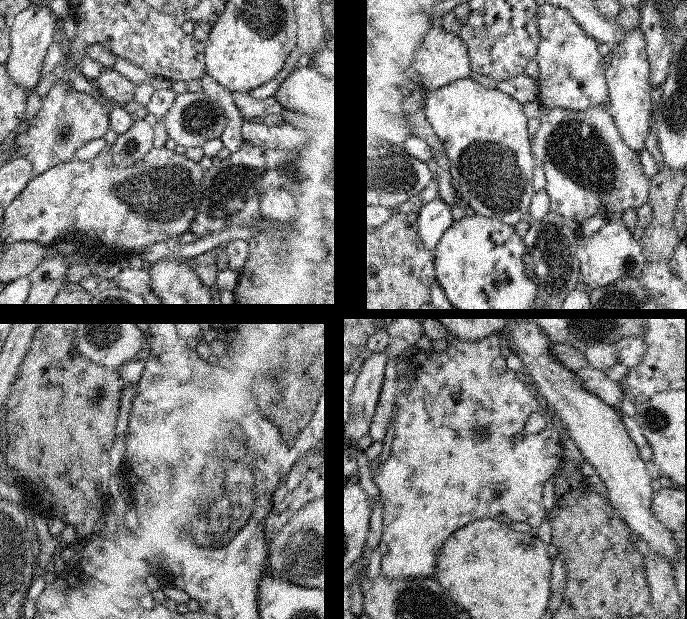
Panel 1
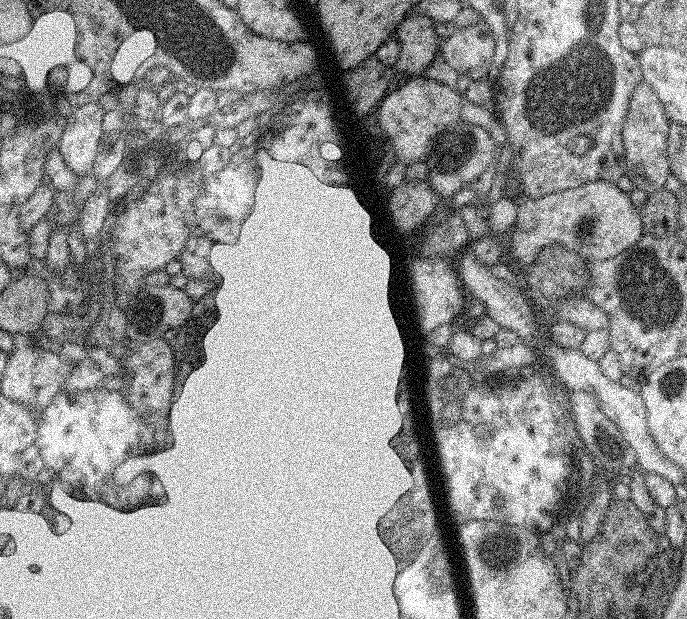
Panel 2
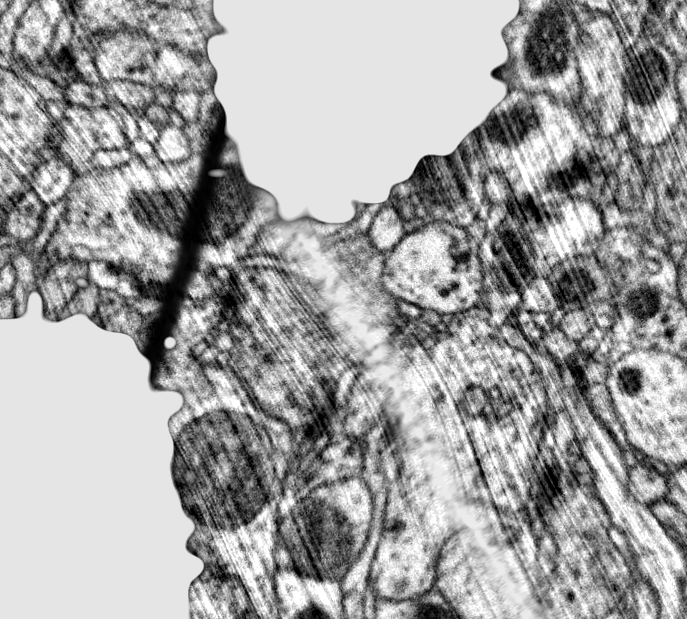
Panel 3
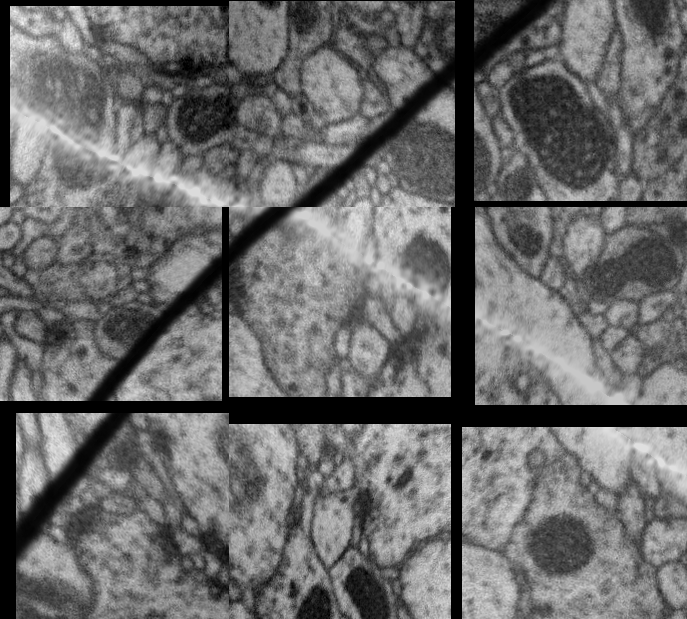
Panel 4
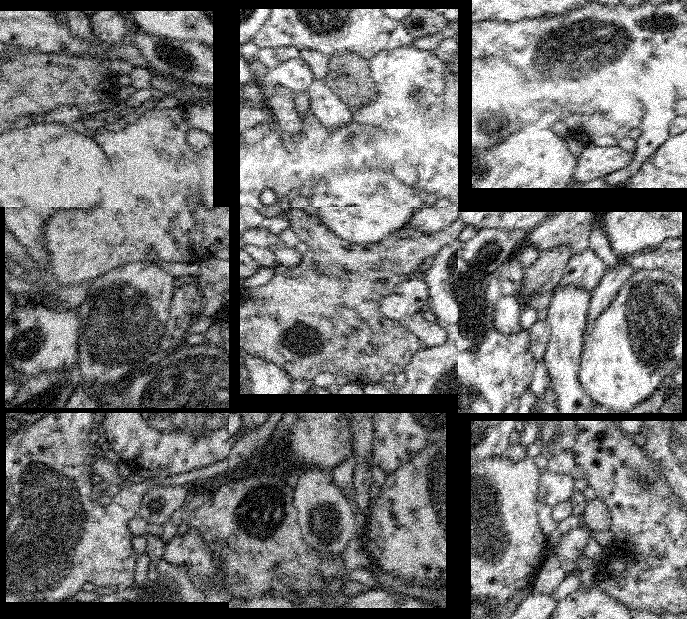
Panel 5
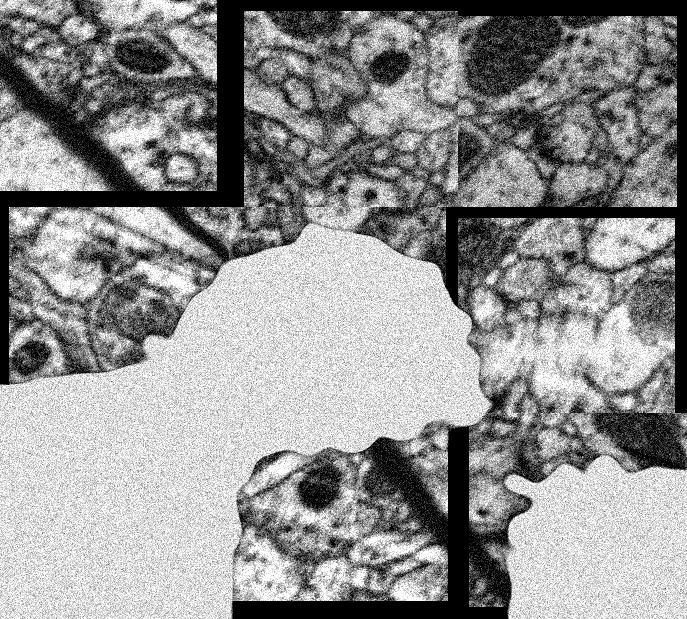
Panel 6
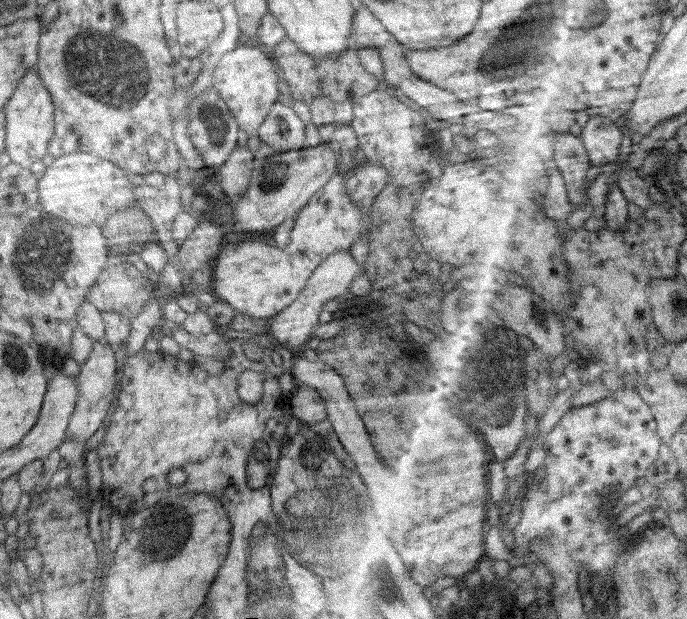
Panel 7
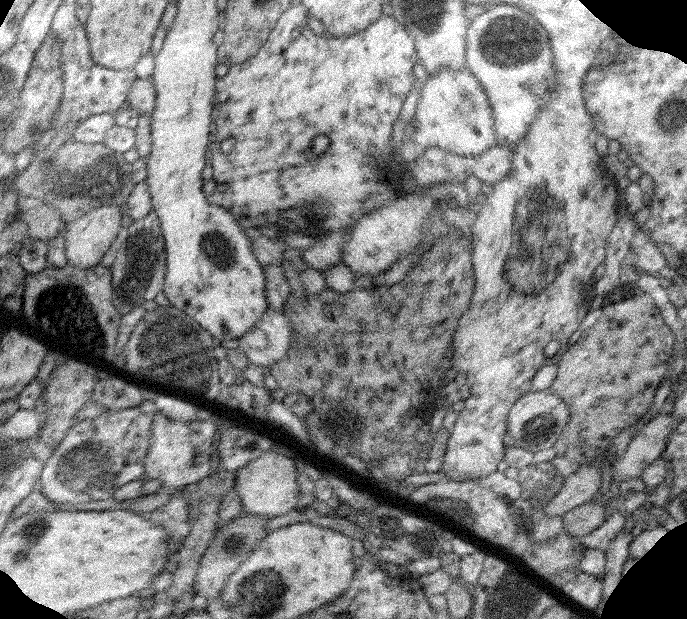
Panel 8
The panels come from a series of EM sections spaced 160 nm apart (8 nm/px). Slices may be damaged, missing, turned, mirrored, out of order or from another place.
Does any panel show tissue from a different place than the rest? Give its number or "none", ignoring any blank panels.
none

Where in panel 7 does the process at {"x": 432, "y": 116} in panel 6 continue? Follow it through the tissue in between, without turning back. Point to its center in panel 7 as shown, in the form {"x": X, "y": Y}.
{"x": 80, "y": 189}

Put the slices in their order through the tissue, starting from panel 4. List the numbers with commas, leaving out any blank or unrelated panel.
4, 8, 1, 3, 5, 6, 2, 7

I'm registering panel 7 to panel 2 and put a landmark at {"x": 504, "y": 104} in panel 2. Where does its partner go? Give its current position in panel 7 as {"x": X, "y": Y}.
{"x": 169, "y": 78}

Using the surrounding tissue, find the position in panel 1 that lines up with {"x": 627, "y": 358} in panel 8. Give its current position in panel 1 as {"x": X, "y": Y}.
{"x": 53, "y": 441}

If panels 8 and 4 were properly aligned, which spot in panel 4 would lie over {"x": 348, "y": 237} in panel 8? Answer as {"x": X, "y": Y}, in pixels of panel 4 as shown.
{"x": 389, "y": 361}

